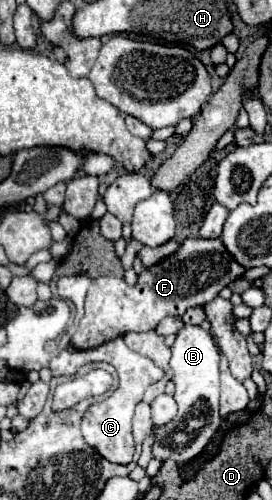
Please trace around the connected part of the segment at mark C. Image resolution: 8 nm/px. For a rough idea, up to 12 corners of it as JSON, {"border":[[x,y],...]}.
{"border":[[123,343],[91,349],[119,373],[119,387],[93,403],[83,437],[103,459],[129,463],[131,417],[165,373]]}

